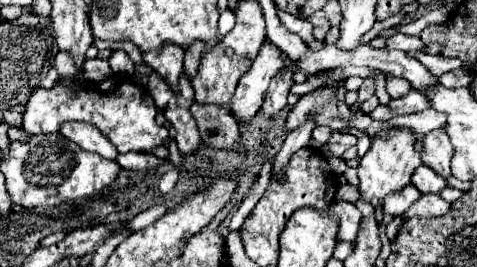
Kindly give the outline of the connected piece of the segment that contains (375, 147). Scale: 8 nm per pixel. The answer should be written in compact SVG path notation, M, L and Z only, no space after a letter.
M392 128L390 132L376 134L370 140L370 148L358 164L358 178L360 178L360 194L362 200L384 200L386 194L404 188L410 182L412 170L420 166L420 154L416 152L416 134L410 128Z

